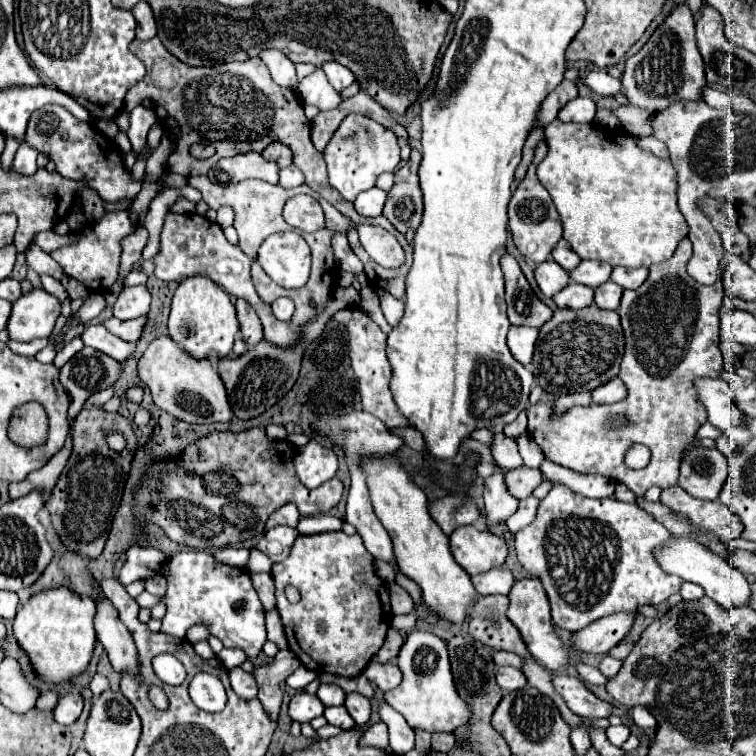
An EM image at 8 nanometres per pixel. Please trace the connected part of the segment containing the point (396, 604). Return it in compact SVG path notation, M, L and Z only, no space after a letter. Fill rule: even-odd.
M388 583L388 591L390 591L390 601L392 601L392 613L394 615L410 613L414 609L412 597L398 583Z

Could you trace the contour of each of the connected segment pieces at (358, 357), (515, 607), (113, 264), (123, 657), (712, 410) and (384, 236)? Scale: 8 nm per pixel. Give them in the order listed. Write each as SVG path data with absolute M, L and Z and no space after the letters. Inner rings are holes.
M348 307L332 317L348 331L348 345L350 345L350 363L354 369L354 375L358 379L358 393L364 411L372 413L380 421L384 421L388 427L410 427L408 419L400 413L400 409L394 403L392 391L390 391L390 377L392 367L386 357L386 335L380 331L380 327L358 307Z
M536 577L520 579L510 589L508 599L510 599L510 609L508 609L506 615L518 627L518 631L520 631L528 651L532 653L532 657L540 665L544 665L552 671L566 669L570 665L570 651L560 643L558 635L554 633L554 625L552 625L552 619L550 619L550 603L548 603L548 597L542 589L542 583Z
M116 211L116 213L106 213L100 221L96 221L92 227L83 228L78 235L80 239L72 245L64 245L56 251L52 251L52 259L64 269L64 273L82 285L86 285L92 293L104 293L108 291L116 281L118 281L118 269L120 269L120 253L122 245L120 241L134 233L134 225L130 221L128 211Z
M96 595L94 629L98 641L104 645L112 667L120 671L136 671L136 645L130 631L118 617L116 607L102 595Z
M702 379L694 381L696 397L708 411L708 421L722 429L736 445L748 441L752 435L744 429L744 413L736 407L732 387L724 379Z
M360 224L356 226L361 245L368 255L382 267L396 269L400 263L404 263L404 251L394 235L390 235L382 227Z

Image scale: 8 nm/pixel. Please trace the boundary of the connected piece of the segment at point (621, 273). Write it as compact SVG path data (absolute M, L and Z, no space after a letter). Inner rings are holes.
M614 267L610 279L624 289L638 289L648 279L648 269L646 267L638 267L638 269Z

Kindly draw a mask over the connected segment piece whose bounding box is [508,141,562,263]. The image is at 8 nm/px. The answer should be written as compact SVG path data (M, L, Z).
M540 141L536 145L536 151L534 151L534 159L532 159L532 165L526 173L526 179L516 187L512 199L510 199L510 205L508 205L508 227L512 231L512 237L514 237L514 245L518 247L518 251L532 259L534 263L544 263L550 259L550 253L554 249L554 245L562 239L562 223L560 223L560 217L558 217L558 211L548 195L548 191L544 191L540 187L540 181L536 179L536 167L538 163L546 157L548 149L546 149L546 143Z

